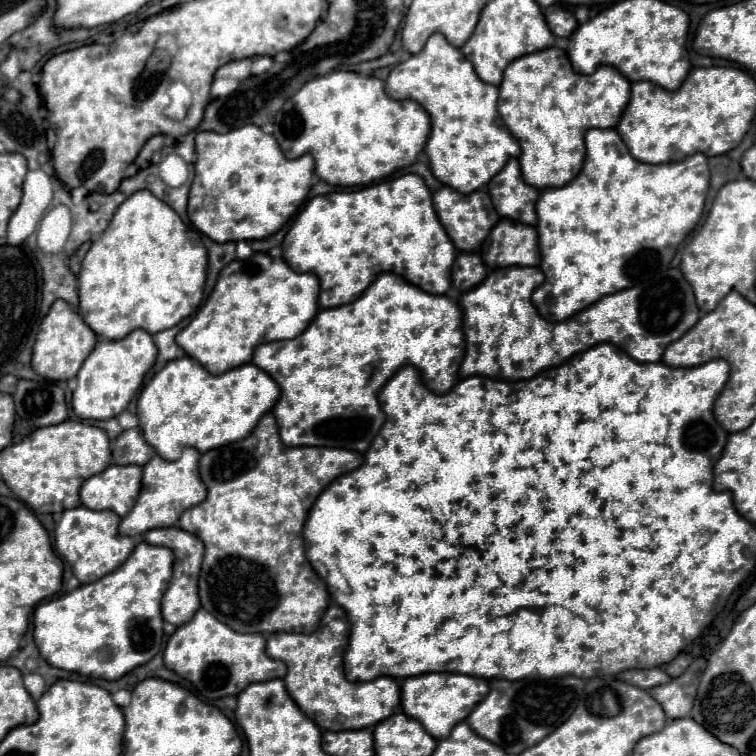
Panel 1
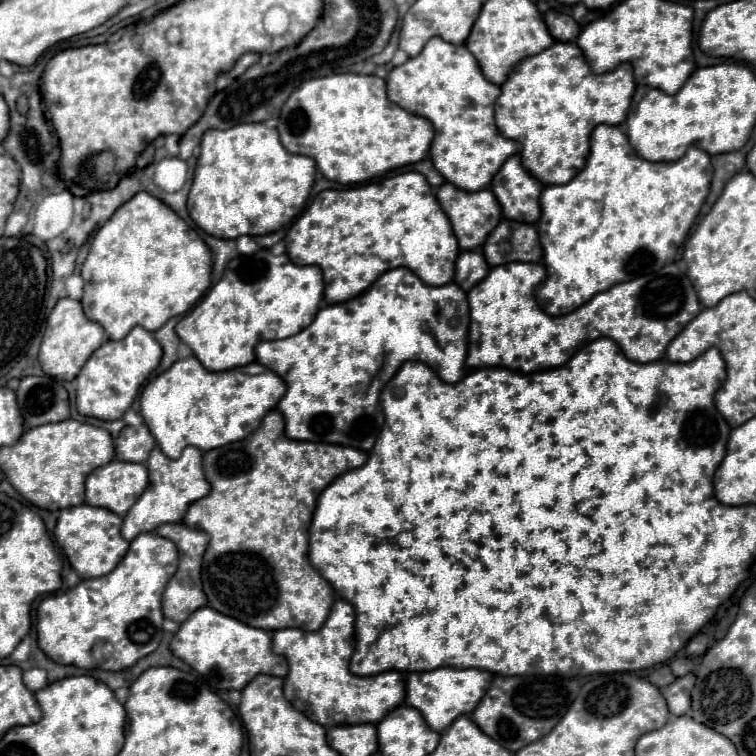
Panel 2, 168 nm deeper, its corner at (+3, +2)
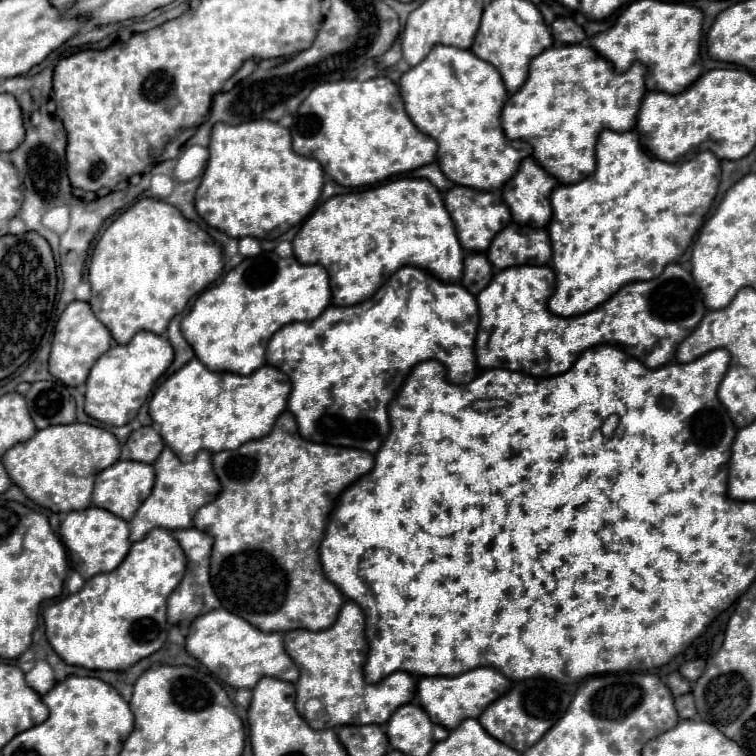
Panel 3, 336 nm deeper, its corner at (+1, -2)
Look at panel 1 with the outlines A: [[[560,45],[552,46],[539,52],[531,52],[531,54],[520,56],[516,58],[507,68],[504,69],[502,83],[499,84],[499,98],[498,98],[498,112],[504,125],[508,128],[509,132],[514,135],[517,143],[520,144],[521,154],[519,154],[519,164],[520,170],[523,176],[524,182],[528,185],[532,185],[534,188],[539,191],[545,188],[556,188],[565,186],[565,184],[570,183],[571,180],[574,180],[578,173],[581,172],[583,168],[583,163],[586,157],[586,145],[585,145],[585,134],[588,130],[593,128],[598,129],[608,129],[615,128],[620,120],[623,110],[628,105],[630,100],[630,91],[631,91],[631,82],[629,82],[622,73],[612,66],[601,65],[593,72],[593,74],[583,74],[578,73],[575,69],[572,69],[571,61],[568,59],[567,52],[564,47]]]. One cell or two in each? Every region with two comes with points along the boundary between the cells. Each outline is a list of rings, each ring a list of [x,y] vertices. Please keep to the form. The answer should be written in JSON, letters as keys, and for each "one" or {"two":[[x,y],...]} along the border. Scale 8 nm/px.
{"A":"one"}

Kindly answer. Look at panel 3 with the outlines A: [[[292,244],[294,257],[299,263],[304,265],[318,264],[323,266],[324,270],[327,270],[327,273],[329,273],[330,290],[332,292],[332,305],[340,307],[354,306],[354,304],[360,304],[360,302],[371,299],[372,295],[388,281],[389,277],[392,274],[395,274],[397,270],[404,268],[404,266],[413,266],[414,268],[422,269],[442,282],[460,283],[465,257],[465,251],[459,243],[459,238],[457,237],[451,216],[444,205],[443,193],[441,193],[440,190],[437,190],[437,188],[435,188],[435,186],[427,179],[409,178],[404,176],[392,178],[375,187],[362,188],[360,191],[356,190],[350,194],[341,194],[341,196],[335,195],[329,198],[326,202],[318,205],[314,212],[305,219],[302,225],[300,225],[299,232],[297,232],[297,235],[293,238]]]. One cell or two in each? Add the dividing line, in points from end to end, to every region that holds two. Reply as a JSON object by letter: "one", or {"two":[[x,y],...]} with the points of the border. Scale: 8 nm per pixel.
{"A":"one"}

